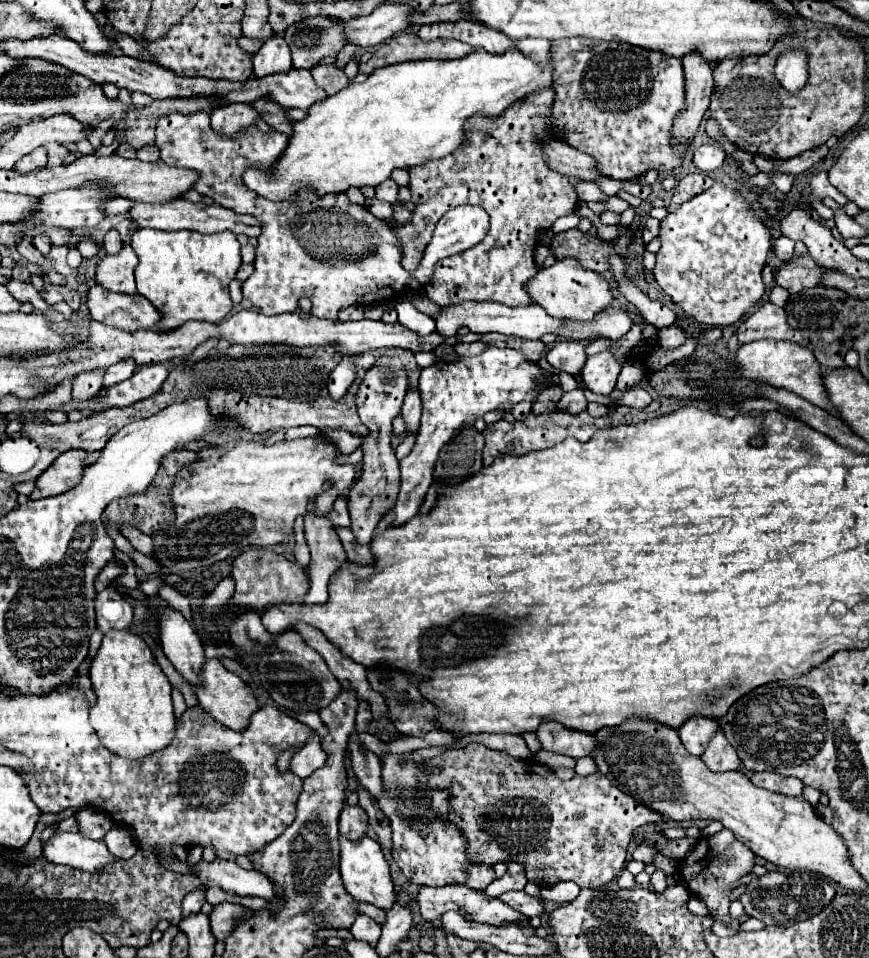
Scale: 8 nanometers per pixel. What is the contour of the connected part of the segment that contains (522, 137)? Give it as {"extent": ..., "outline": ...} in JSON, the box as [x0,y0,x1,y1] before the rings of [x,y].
{"extent":[388,90,578,306],"outline":[[[538,90],[536,94],[528,94],[528,98],[520,98],[520,102],[514,102],[512,106],[508,106],[508,110],[500,114],[500,118],[484,118],[484,116],[470,118],[468,126],[464,126],[468,130],[468,138],[454,154],[434,160],[434,162],[426,162],[422,166],[414,166],[408,170],[410,172],[408,186],[412,190],[412,198],[418,198],[414,202],[416,208],[412,212],[412,222],[396,224],[394,220],[388,220],[392,232],[396,234],[396,238],[400,238],[404,270],[408,272],[416,270],[432,238],[436,222],[452,206],[472,204],[472,206],[484,208],[490,214],[490,230],[482,242],[478,242],[476,246],[460,254],[454,254],[454,256],[448,256],[436,262],[436,270],[432,274],[432,282],[428,282],[426,286],[426,292],[428,292],[428,298],[436,302],[438,306],[458,304],[464,300],[480,300],[480,302],[488,300],[488,302],[500,302],[506,306],[528,306],[530,304],[530,296],[526,294],[524,286],[538,272],[538,266],[534,262],[536,234],[546,228],[544,224],[548,224],[550,228],[556,218],[572,214],[578,202],[578,196],[572,184],[568,182],[568,178],[558,172],[552,172],[546,166],[542,150],[540,150],[538,140],[548,136],[546,124],[550,122],[548,118],[550,118],[552,100],[554,100],[554,90]]]}

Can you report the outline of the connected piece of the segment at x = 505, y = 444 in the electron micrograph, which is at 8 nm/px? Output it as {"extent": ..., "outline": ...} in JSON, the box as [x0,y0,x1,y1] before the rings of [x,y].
{"extent":[484,412,610,464],"outline":[[[548,412],[544,416],[536,416],[536,414],[528,414],[524,420],[516,420],[516,422],[508,422],[508,420],[500,420],[496,424],[486,426],[484,430],[484,438],[486,438],[486,446],[484,446],[484,464],[492,464],[494,456],[500,454],[510,454],[510,456],[524,456],[532,450],[544,450],[544,448],[552,448],[558,442],[564,442],[568,436],[580,440],[580,442],[588,442],[596,430],[600,428],[610,428],[610,416],[602,416],[602,418],[594,418],[588,412],[580,412],[580,414],[568,414],[568,412]]]}

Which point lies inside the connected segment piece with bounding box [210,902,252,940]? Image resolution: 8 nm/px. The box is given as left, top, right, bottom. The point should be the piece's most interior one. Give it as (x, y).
(224, 916)

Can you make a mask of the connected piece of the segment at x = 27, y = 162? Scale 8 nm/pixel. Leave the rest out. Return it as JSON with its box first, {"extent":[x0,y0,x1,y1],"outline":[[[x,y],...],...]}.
{"extent":[14,146,48,174],"outline":[[[40,146],[40,148],[36,148],[34,152],[30,152],[30,154],[22,156],[22,158],[16,162],[14,170],[16,170],[16,172],[22,172],[22,174],[26,174],[26,172],[32,172],[32,170],[46,168],[46,162],[48,162],[46,148],[44,148],[44,146]]]}

